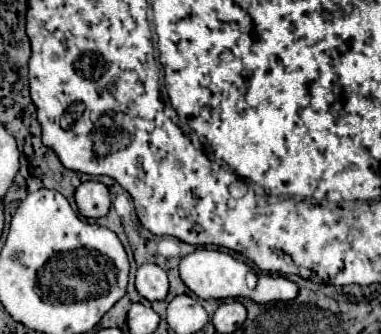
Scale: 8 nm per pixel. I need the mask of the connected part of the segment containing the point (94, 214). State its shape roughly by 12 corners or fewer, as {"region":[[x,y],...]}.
{"region":[[100,182],[76,188],[84,218],[102,218],[110,210],[110,192]]}

